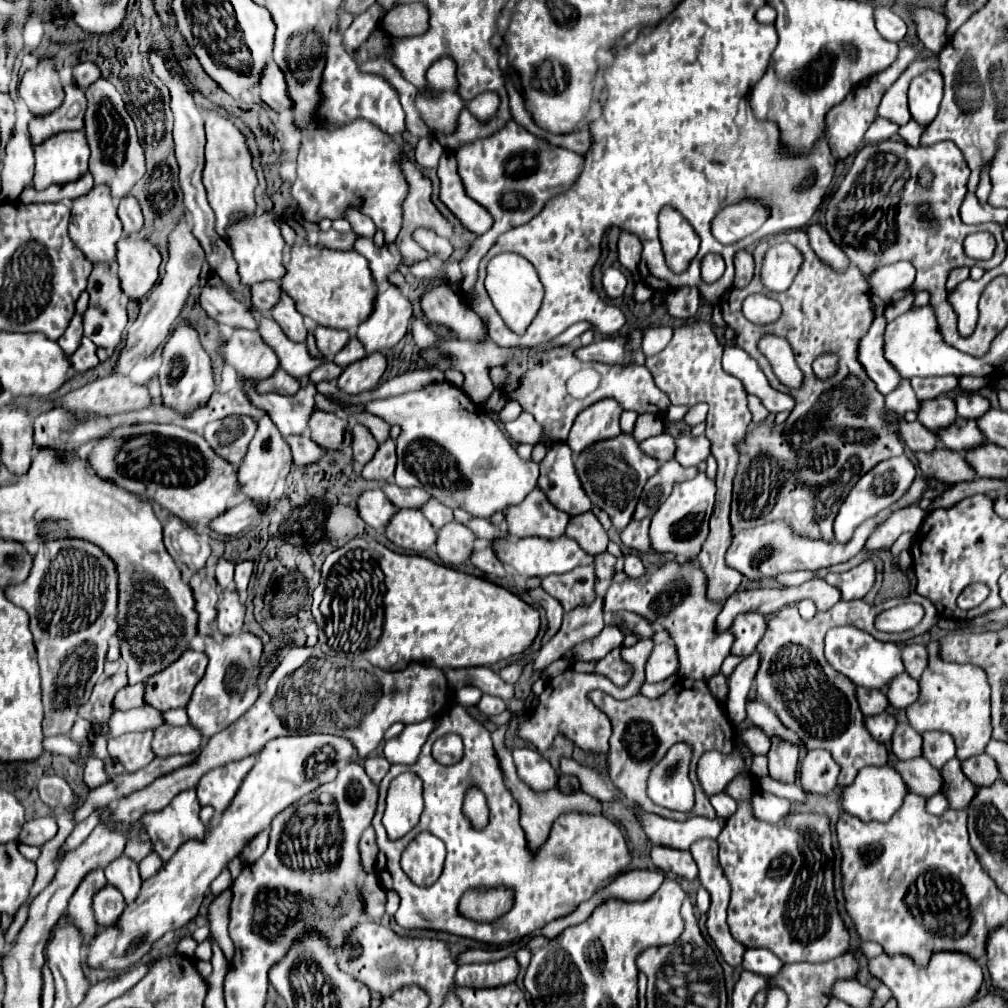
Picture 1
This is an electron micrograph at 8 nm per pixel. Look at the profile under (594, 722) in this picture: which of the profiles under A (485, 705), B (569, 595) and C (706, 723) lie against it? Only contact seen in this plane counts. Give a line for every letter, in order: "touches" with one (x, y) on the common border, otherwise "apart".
A: apart
B: apart
C: touches (604, 712)

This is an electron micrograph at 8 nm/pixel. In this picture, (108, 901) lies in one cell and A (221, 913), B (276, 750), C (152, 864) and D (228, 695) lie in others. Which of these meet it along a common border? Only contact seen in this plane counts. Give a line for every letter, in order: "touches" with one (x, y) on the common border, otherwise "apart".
A: apart
B: touches (117, 921)
C: apart
D: apart

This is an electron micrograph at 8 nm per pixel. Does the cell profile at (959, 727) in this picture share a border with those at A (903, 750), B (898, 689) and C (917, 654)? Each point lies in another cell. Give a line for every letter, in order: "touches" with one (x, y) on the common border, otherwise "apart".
A: touches (914, 728)
B: touches (918, 695)
C: touches (927, 662)

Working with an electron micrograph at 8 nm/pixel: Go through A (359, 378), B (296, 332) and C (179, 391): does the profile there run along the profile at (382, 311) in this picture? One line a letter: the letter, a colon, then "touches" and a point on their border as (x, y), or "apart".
A: touches (375, 351)
B: apart
C: apart

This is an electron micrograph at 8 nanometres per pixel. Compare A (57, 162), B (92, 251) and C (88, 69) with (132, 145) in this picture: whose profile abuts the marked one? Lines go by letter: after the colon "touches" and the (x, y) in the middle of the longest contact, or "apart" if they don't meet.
A: touches (89, 149)
B: touches (109, 189)
C: touches (92, 83)

